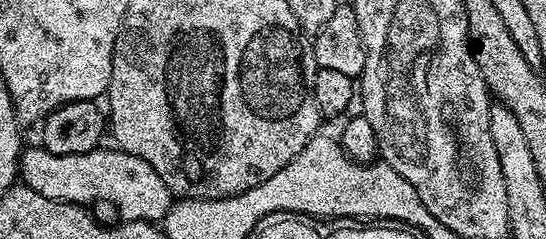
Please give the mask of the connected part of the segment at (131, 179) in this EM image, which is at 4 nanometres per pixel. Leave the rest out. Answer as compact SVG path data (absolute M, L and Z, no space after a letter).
M41 146L27 147L20 157L20 180L25 187L36 190L36 194L44 194L49 200L63 200L69 204L90 206L93 200L107 200L116 211L119 212L123 221L148 220L158 222L166 215L172 203L172 193L169 186L136 154L128 154L117 147L99 146L84 154L52 154L48 149Z

